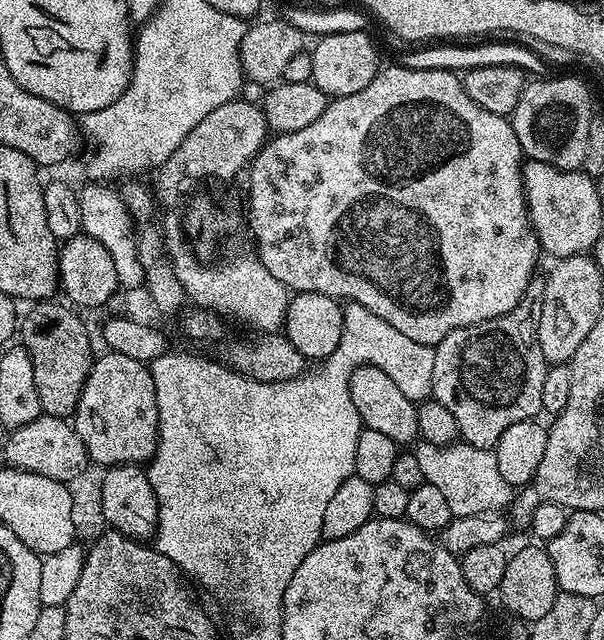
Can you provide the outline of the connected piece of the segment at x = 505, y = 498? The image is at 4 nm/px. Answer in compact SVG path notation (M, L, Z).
M462 440L450 445L436 445L418 441L412 450L418 459L426 483L438 487L450 505L453 516L469 517L471 514L499 512L512 503L514 487L499 471L492 449L471 446Z

